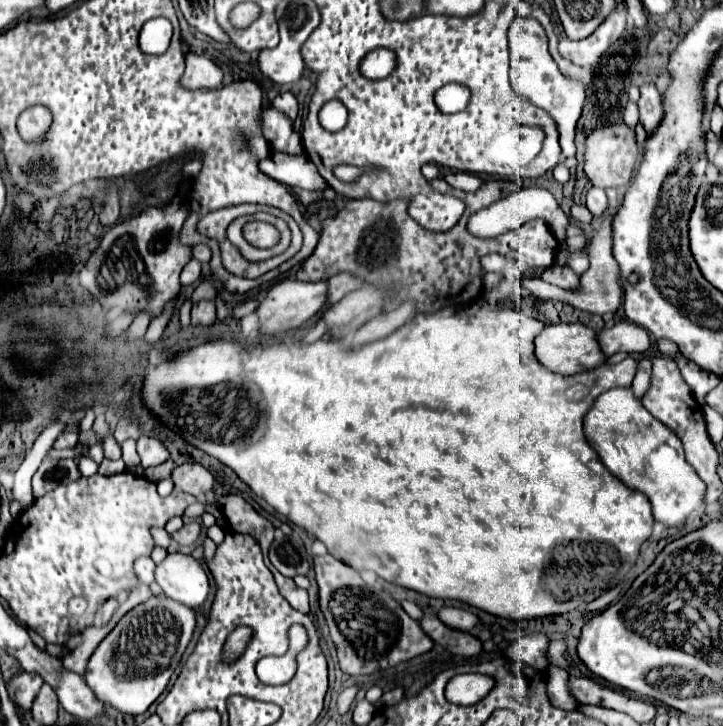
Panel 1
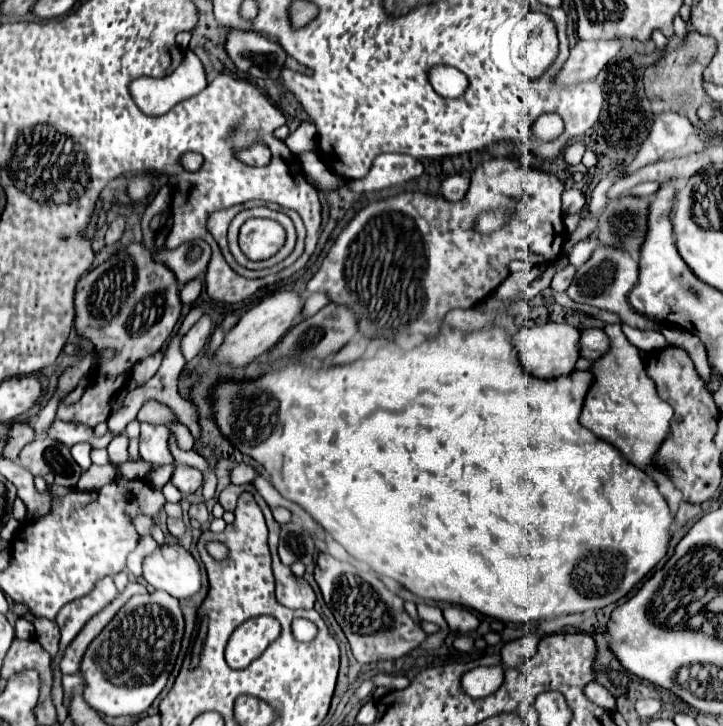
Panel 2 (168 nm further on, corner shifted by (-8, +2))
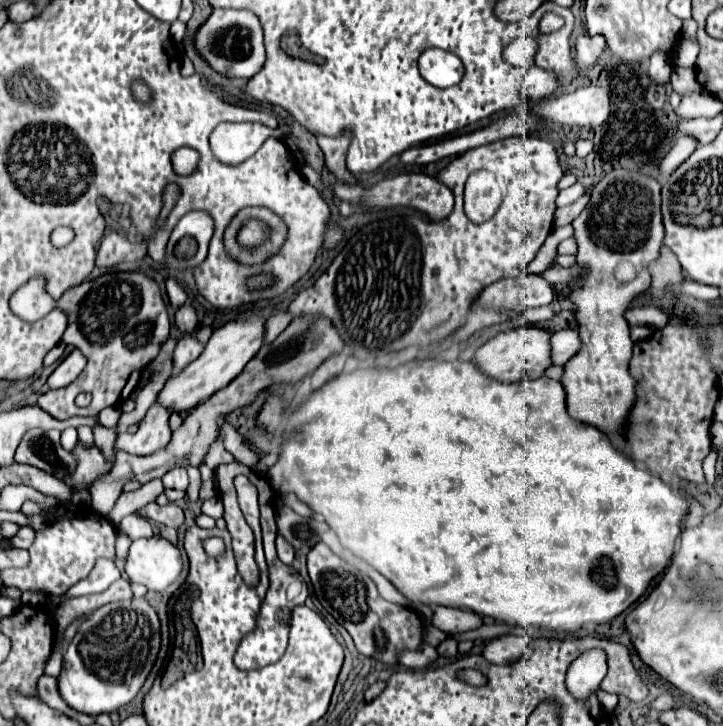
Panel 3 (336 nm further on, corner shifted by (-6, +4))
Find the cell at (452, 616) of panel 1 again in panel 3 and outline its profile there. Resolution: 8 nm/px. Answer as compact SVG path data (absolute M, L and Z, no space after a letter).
M439 606L433 612L431 624L439 630L443 630L445 634L453 634L453 632L467 632L467 630L475 630L479 628L481 616L469 610L461 610L461 608L445 608Z

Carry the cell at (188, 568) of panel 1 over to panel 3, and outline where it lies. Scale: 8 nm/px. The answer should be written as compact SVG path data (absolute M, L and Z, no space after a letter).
M151 536L133 540L125 558L125 574L147 590L167 588L181 572L181 552L165 538Z

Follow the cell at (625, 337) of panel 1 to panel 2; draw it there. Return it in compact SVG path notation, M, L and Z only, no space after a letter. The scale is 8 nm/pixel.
M589 328L581 332L581 356L589 360L599 360L609 350L609 338L599 328Z

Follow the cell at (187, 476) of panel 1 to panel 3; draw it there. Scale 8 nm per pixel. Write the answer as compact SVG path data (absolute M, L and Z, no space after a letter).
M173 468L163 476L163 484L165 488L175 488L175 490L187 490L189 486L189 478L187 478L187 470L185 468Z

